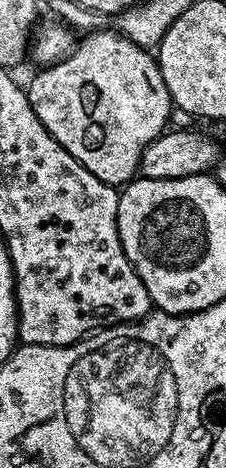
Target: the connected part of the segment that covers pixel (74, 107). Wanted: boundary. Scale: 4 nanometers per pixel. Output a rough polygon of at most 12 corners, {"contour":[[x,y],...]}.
{"contour":[[91,31],[28,83],[92,177],[121,189],[167,130],[147,48]]}

